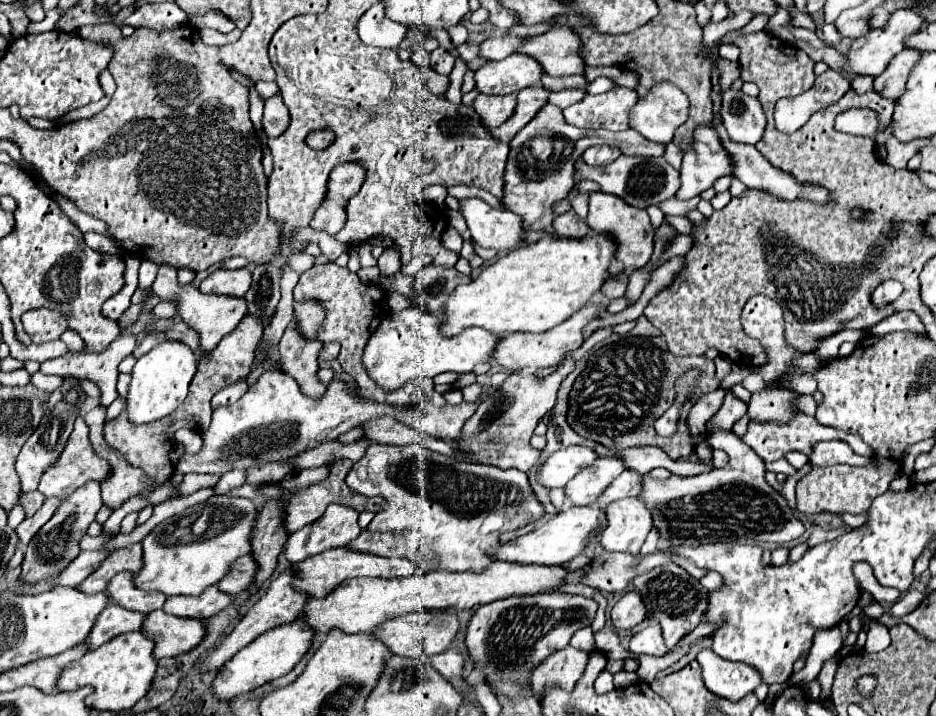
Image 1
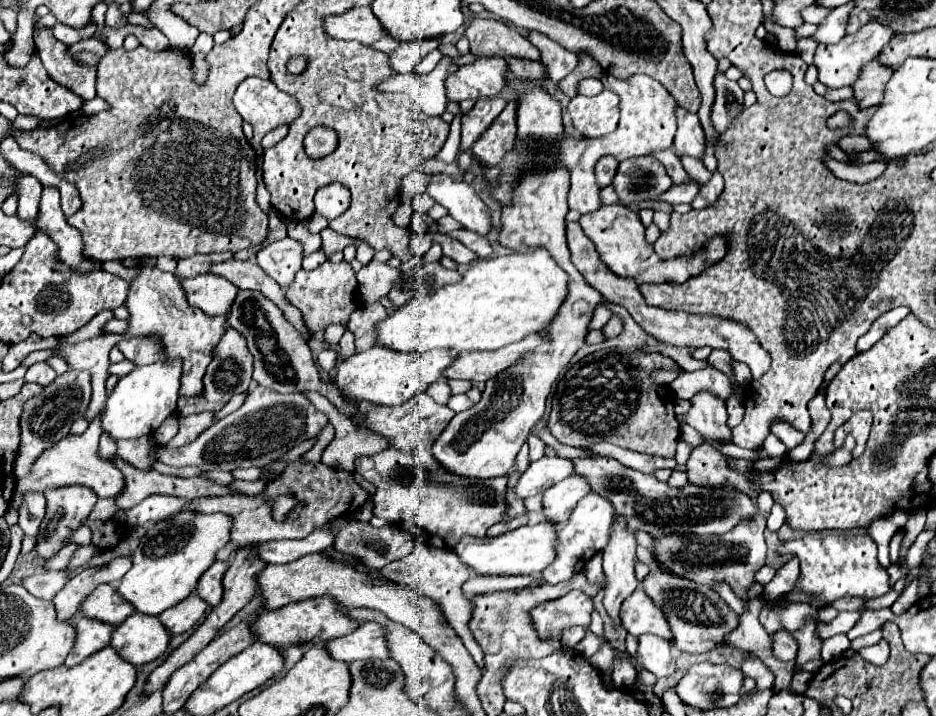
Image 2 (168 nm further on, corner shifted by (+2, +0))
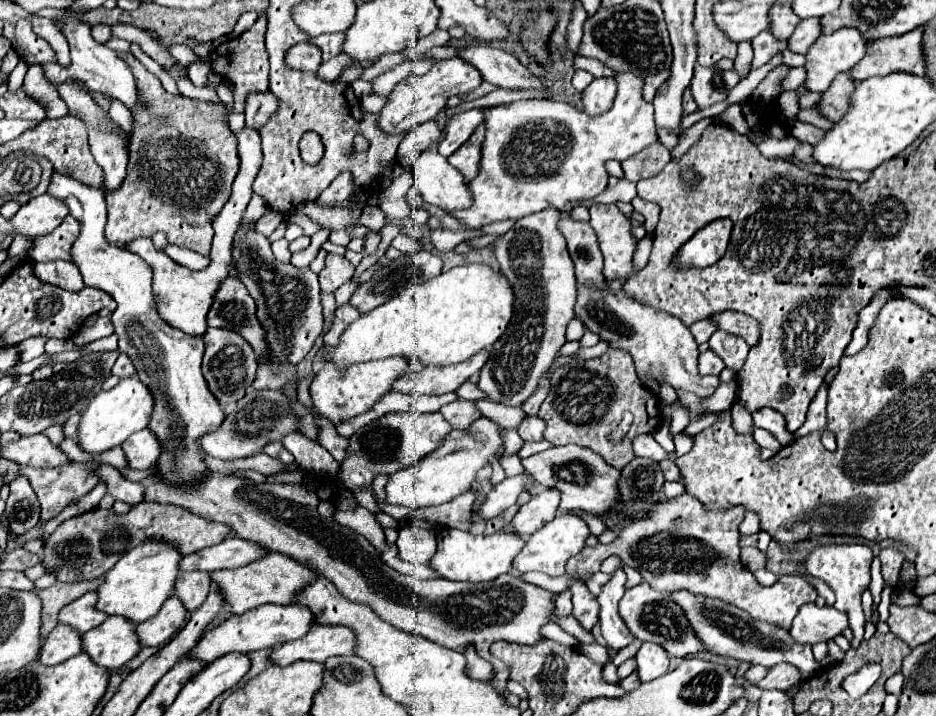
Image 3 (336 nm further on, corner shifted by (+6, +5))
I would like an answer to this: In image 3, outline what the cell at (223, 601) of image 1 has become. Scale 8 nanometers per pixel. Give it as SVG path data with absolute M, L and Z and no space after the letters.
M171 595L161 605L161 611L155 617L151 617L149 621L137 625L135 633L137 633L139 643L143 647L157 647L157 645L167 643L177 633L177 629L181 627L183 619L185 619L185 613L187 611L181 605L181 601Z

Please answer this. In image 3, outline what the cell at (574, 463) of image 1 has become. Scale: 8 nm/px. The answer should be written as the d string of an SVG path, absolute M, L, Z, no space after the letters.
M523 473L523 475L517 475L517 477L507 477L499 485L495 485L487 493L487 499L481 503L481 507L477 509L477 515L485 521L501 515L507 507L511 507L517 501L519 493L525 491L525 481L527 479L531 479L531 475Z

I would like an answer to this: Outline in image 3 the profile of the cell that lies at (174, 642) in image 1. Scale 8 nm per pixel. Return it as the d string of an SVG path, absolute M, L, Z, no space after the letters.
M107 617L99 627L81 635L81 643L93 663L105 669L123 667L141 649L135 637L135 623L123 617Z

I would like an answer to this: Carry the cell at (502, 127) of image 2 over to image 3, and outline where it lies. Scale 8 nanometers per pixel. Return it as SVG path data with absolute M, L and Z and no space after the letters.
M481 123L475 133L449 157L449 163L459 169L465 177L465 183L473 181L479 173L479 159L481 159L481 143L485 137L485 125Z

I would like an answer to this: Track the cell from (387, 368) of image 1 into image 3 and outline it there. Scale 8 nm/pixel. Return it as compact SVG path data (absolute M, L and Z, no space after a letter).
M389 357L389 359L381 359L381 361L351 365L345 373L339 373L335 369L335 365L325 363L309 387L309 393L313 399L313 409L321 417L329 419L333 425L339 421L357 417L357 415L369 411L379 397L389 393L389 385L393 385L393 381L397 377L401 377L401 373L405 373L407 367L409 367L409 363L405 363L405 359L401 359L401 357Z

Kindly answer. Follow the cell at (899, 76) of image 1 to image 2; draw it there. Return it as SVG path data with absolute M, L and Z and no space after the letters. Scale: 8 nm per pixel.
M869 62L863 66L859 80L853 84L855 100L861 108L877 106L881 102L881 96L885 94L885 82L893 76L893 68L883 66L881 62Z

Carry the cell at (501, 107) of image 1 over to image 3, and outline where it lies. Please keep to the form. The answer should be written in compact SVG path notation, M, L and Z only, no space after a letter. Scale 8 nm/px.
M469 109L459 111L453 117L447 117L445 123L445 139L439 143L439 153L443 157L449 157L453 151L457 151L477 129L477 125L483 121L481 109Z

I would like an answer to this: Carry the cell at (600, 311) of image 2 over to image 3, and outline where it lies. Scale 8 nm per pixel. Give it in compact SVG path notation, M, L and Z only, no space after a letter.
M573 319L569 325L567 325L567 341L579 341L585 333L585 327L583 323L579 323L579 319Z

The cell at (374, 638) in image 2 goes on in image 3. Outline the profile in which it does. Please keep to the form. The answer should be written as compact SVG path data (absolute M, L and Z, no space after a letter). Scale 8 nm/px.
M315 625L315 629L309 629L305 637L273 647L269 659L273 665L279 667L291 665L293 661L323 663L327 657L333 655L353 653L353 645L355 645L355 635L351 629Z

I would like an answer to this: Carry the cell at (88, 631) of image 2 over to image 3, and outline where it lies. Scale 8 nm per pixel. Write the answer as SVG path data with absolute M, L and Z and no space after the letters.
M57 625L41 645L39 663L59 665L77 653L81 653L81 633L75 633L67 625Z

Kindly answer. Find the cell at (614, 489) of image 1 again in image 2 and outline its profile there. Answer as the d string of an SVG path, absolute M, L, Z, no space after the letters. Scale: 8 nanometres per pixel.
M589 492L573 510L571 518L567 520L567 524L559 526L559 550L557 550L557 558L551 566L547 566L541 572L541 578L547 580L549 584L557 584L563 580L573 578L573 574L581 572L585 562L593 558L593 554L597 554L599 550L605 548L607 540L609 540L609 532L611 532L611 524L615 520L615 510L613 504L607 498L601 498L601 494L593 494Z

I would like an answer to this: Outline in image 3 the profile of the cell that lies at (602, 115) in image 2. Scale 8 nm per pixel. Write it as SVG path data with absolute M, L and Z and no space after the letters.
M595 79L585 91L583 91L583 105L585 113L595 117L611 109L613 99L617 95L617 83L615 79Z

